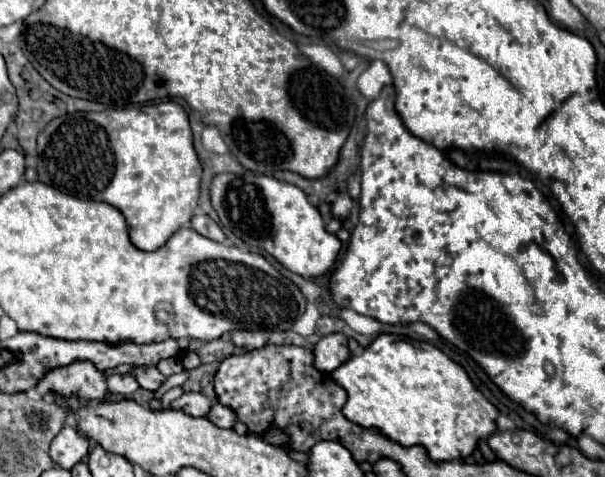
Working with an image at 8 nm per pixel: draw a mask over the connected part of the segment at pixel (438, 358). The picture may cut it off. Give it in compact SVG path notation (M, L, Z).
M379 335L361 355L353 355L343 365L331 371L337 385L347 391L347 403L343 405L343 415L365 427L377 429L383 437L403 445L425 447L431 461L455 461L465 459L477 449L479 439L487 439L495 429L495 419L499 415L497 407L491 405L481 391L471 383L463 367L451 361L443 351L425 341L405 341L397 335Z

